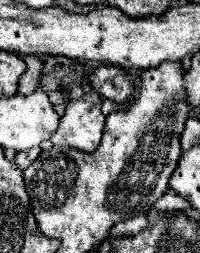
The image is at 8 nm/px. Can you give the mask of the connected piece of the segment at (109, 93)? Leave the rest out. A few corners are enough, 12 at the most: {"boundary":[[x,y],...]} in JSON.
{"boundary":[[100,65],[88,83],[102,99],[124,103],[134,95],[120,67]]}

